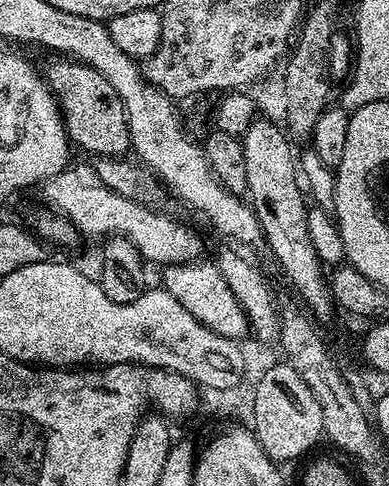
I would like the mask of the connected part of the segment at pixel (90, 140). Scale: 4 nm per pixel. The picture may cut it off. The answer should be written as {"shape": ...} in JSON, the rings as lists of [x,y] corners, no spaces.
{"shape":[[[78,61],[60,62],[64,63],[48,64],[46,71],[44,67],[44,75],[58,100],[71,144],[91,151],[94,157],[125,156],[131,150],[130,130],[124,101],[120,101],[116,89],[112,89],[112,85],[108,85],[106,78],[96,69]]]}

